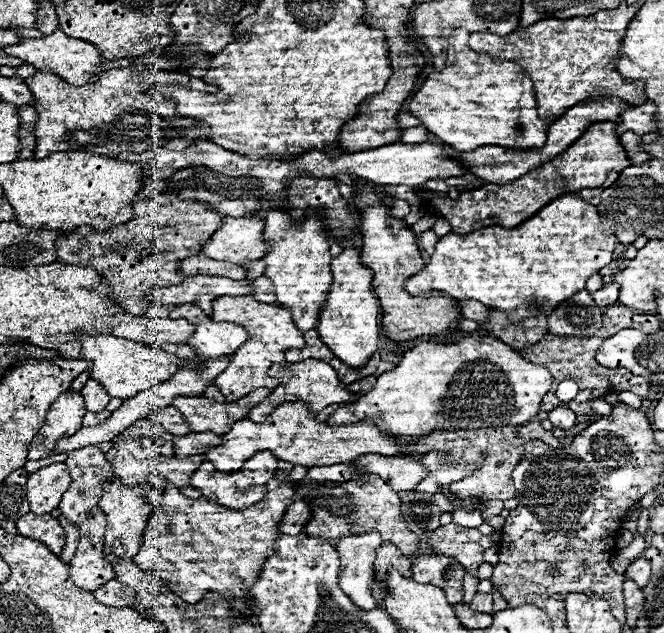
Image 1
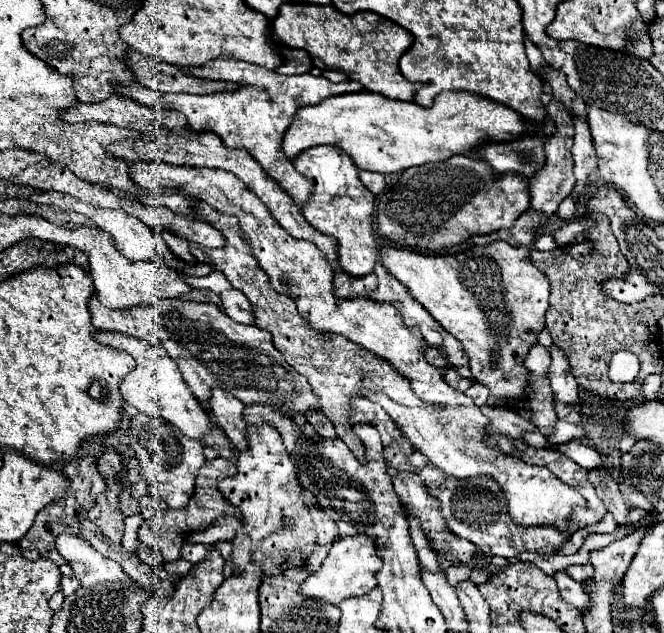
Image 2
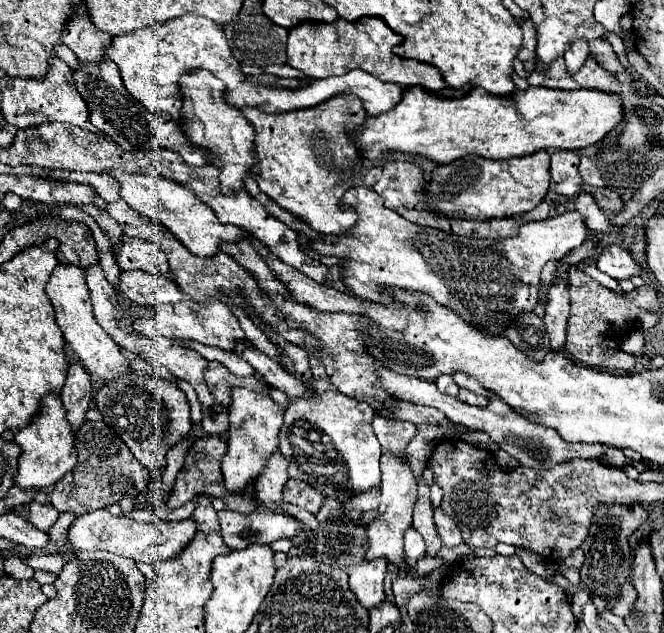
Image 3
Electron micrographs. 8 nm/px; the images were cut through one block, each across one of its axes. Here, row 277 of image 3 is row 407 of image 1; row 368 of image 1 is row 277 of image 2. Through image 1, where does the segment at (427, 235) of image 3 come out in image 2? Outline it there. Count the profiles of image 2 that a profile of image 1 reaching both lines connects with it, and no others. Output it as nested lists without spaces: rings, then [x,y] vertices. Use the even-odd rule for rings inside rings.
[[[504,240],[492,242],[488,246],[470,244],[468,248],[482,248],[478,256],[466,252],[450,252],[450,254],[432,254],[424,256],[414,250],[402,250],[394,246],[380,246],[380,262],[384,268],[402,282],[410,296],[420,302],[426,312],[456,340],[460,340],[464,352],[468,354],[468,366],[472,376],[490,388],[492,398],[498,398],[500,404],[512,406],[518,400],[528,396],[528,372],[522,366],[530,348],[538,342],[538,334],[544,328],[544,314],[548,310],[550,284],[544,272],[540,272],[530,262],[530,248],[526,246],[510,246]]]

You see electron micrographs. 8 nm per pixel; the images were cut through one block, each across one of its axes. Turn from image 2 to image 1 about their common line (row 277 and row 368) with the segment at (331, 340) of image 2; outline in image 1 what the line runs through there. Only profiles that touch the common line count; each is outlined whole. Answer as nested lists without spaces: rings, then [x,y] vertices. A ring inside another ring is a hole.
[[[220,296],[212,300],[212,310],[212,320],[240,324],[248,332],[248,340],[244,342],[244,346],[240,346],[238,352],[230,356],[228,368],[220,372],[214,380],[224,398],[228,402],[234,402],[236,398],[242,398],[244,394],[250,394],[256,388],[274,390],[278,386],[278,380],[266,376],[266,370],[276,362],[284,362],[284,350],[304,346],[302,332],[292,322],[290,308],[256,302],[250,296]]]

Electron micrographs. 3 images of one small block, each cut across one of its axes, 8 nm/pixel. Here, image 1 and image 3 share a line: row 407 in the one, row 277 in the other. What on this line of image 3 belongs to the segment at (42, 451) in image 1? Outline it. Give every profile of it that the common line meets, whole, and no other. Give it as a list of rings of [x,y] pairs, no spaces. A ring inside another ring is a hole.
[[[58,264],[46,284],[46,294],[54,306],[56,322],[62,328],[68,346],[78,354],[82,366],[88,370],[96,386],[104,386],[116,380],[118,376],[120,378],[132,376],[132,368],[128,364],[128,358],[122,354],[122,348],[116,346],[114,338],[96,322],[92,314],[92,304],[90,304],[88,286],[86,286],[82,268],[70,266],[70,264]]]

